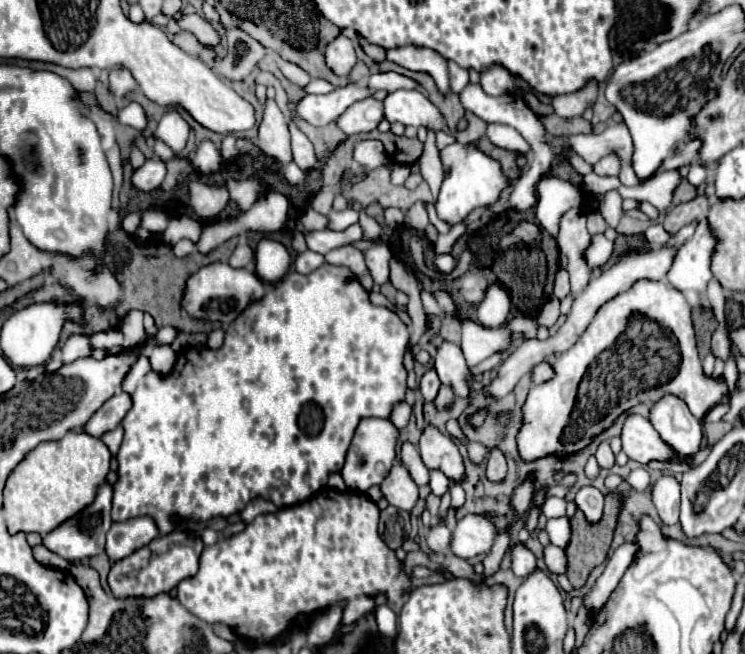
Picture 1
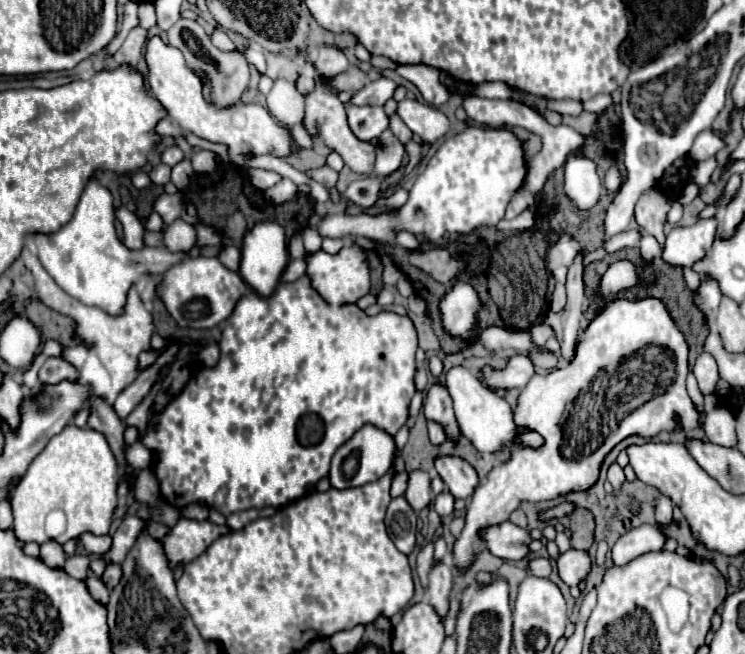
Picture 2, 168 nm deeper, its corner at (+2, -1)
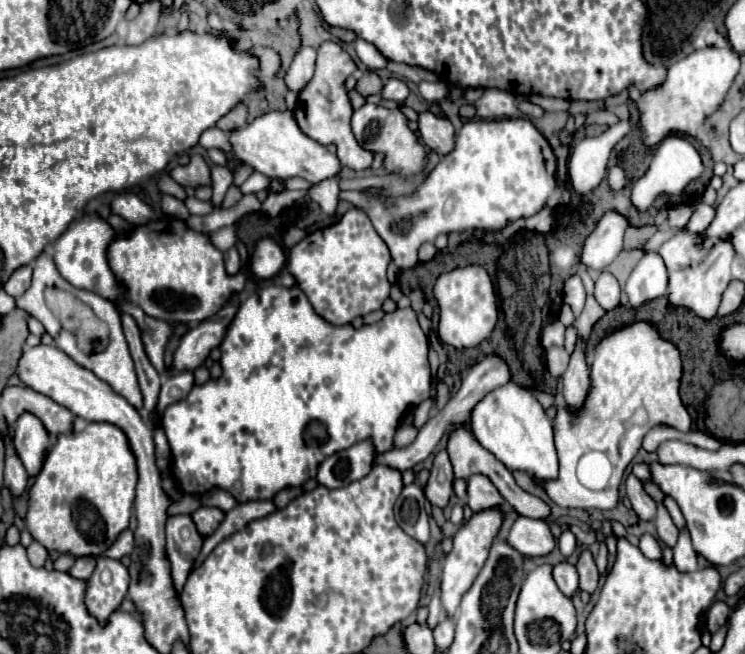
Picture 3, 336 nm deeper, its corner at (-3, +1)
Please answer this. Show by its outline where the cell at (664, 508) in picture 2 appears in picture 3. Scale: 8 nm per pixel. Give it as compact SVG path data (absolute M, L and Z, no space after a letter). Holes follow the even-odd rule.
M659 504L657 508L657 518L655 518L655 526L657 526L657 534L659 534L659 540L665 542L669 548L675 546L677 542L677 536L679 536L679 530L675 528L669 512L665 510L663 504Z

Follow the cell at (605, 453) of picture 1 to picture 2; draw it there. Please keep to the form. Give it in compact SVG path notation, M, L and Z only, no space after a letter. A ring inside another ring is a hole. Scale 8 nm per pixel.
M614 462L614 464L610 464L610 468L608 468L608 482L616 488L616 490L620 490L620 486L622 486L622 482L624 482L624 472L622 472L622 468Z

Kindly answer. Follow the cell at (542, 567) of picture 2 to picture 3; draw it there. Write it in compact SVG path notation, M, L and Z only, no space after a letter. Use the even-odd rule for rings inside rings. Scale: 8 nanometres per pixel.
M561 562L553 568L553 578L559 586L559 590L565 594L565 596L573 596L577 590L579 590L579 574L577 574L577 568L569 562Z

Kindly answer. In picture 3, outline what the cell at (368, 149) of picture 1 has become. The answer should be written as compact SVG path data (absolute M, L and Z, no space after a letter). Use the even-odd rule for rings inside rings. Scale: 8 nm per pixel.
M323 42L317 50L317 64L315 64L315 74L311 78L311 82L299 92L297 98L297 106L293 110L295 120L301 128L303 134L307 134L309 138L313 138L315 142L321 142L323 146L335 144L337 146L337 156L341 160L343 166L353 168L353 170L365 170L371 166L373 162L373 154L363 150L353 132L351 132L351 102L347 96L347 88L345 88L345 80L357 70L357 64L353 62L353 58L335 42Z

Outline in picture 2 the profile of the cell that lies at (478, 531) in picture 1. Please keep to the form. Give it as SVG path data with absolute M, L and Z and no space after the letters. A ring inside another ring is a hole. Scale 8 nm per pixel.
M502 522L486 530L486 548L490 550L490 554L502 560L524 558L528 554L528 542L530 542L528 530L512 522Z

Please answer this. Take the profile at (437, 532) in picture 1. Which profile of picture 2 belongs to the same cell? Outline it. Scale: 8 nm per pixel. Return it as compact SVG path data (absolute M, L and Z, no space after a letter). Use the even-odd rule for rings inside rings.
M444 562L432 566L428 576L428 602L436 608L436 612L446 618L448 614L448 596L452 590L452 570Z

